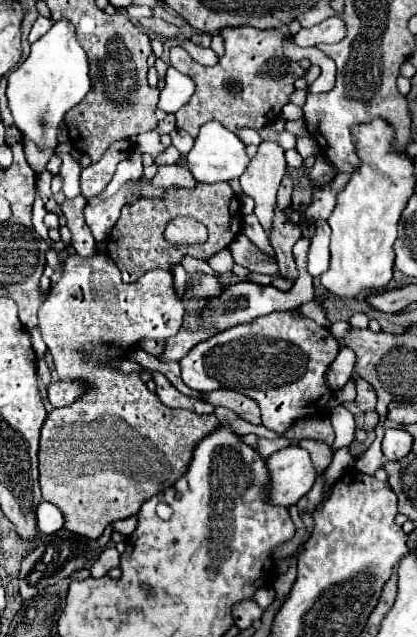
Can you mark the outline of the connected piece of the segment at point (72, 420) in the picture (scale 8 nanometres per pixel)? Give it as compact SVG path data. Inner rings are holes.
M79 195L67 199L61 205L67 227L71 231L71 247L77 251L77 255L67 257L61 281L51 285L51 295L39 309L39 331L47 343L49 353L53 355L59 379L87 379L87 395L83 395L83 399L75 399L75 403L67 407L57 407L49 413L41 429L39 485L43 501L49 501L59 507L59 511L63 511L63 529L87 539L99 539L107 525L135 515L147 499L181 479L191 463L191 451L195 443L219 427L219 419L215 415L197 415L187 409L169 409L154 392L147 389L139 373L127 375L107 365L109 358L121 359L129 355L129 351L139 345L139 339L167 339L177 335L183 323L184 312L195 311L195 307L203 307L207 301L199 297L183 300L178 298L171 273L163 269L147 271L137 281L123 283L117 265L107 255L95 255L95 239L83 219L85 203L87 199Z

